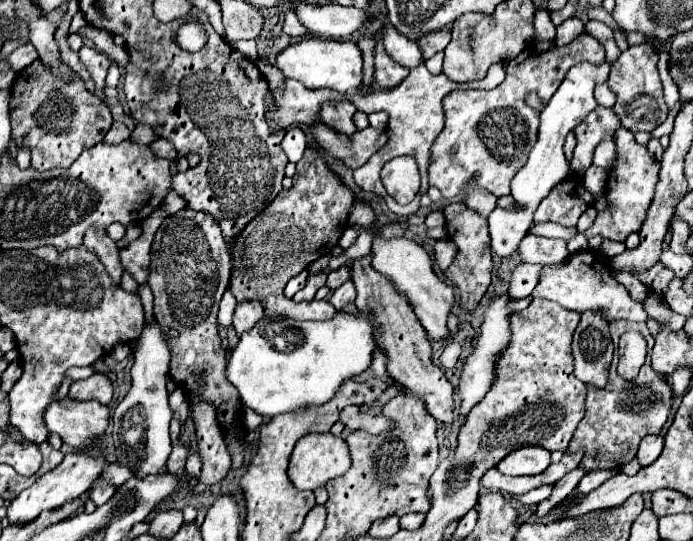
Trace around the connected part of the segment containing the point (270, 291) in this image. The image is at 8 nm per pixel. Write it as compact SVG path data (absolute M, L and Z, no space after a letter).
M306 149L304 157L296 165L294 185L288 191L280 191L278 199L246 225L230 249L234 265L230 291L236 295L236 299L258 299L264 303L268 315L282 315L296 321L332 319L332 315L340 311L356 313L354 303L336 309L328 299L295 303L284 297L284 285L288 279L298 275L322 255L328 255L328 251L338 245L338 239L348 225L352 199L354 195L340 185L338 177L326 165L322 155L316 149Z

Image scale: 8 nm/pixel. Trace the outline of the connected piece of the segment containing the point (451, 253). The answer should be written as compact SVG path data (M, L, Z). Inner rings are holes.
M440 239L440 241L436 241L434 255L436 255L438 267L440 267L442 271L448 269L448 265L450 265L450 263L454 261L454 257L456 257L456 247L454 247L452 239Z

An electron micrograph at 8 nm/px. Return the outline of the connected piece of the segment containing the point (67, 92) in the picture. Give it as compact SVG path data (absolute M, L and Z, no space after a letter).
M34 61L18 75L12 87L10 117L12 137L18 145L30 147L32 167L38 171L70 167L84 149L100 143L112 125L112 115L106 103L92 95L78 75L72 83L64 83L40 61Z

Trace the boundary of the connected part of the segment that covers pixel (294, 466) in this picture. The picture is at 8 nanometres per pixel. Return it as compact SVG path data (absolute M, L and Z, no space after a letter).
M310 433L296 443L292 459L290 459L288 475L298 489L314 491L314 489L326 485L330 479L344 475L348 471L348 467L350 467L350 453L348 453L348 445L342 437L334 437L332 433Z

